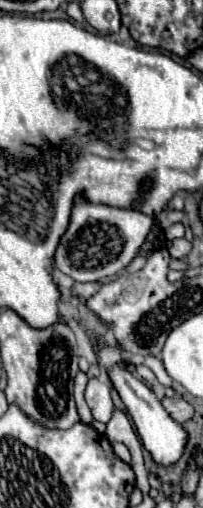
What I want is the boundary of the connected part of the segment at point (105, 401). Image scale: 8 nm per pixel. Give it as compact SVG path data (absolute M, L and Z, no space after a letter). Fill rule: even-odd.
M91 378L85 390L85 400L93 412L93 420L99 420L103 424L107 424L113 416L113 400L109 394L109 386L99 380L99 378Z

